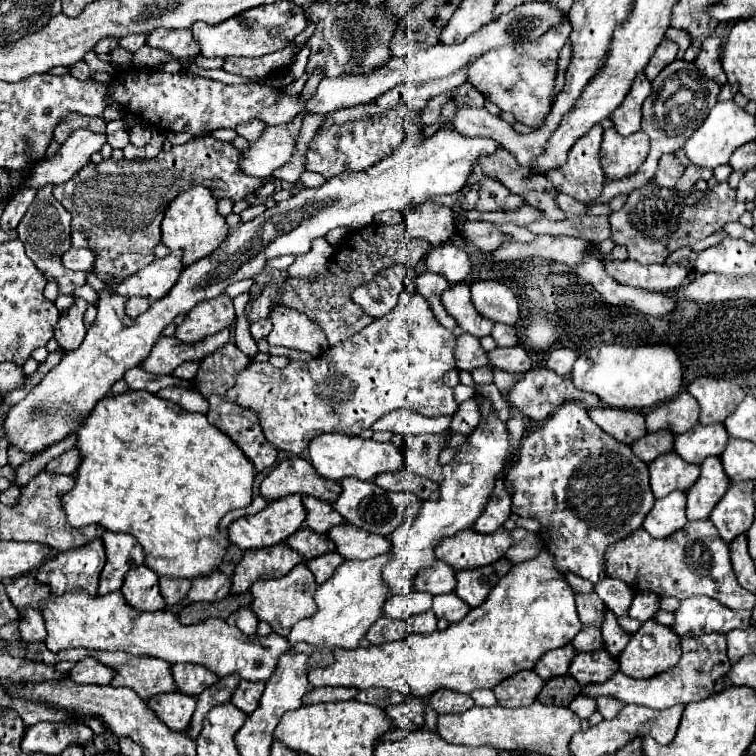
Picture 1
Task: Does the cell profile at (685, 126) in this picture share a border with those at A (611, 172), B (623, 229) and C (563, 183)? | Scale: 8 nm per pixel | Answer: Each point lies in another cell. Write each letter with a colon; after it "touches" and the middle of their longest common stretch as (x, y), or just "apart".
A: touches (641, 163)
B: touches (639, 187)
C: touches (600, 194)

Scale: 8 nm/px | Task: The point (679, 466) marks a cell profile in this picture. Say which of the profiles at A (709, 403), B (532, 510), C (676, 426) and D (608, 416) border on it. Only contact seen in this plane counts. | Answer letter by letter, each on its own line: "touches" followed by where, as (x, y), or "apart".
A: apart
B: touches (649, 483)
C: apart
D: apart

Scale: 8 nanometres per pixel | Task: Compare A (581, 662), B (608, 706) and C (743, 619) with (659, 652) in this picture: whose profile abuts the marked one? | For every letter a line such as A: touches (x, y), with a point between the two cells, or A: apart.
A: touches (618, 662)
B: apart
C: touches (676, 632)

